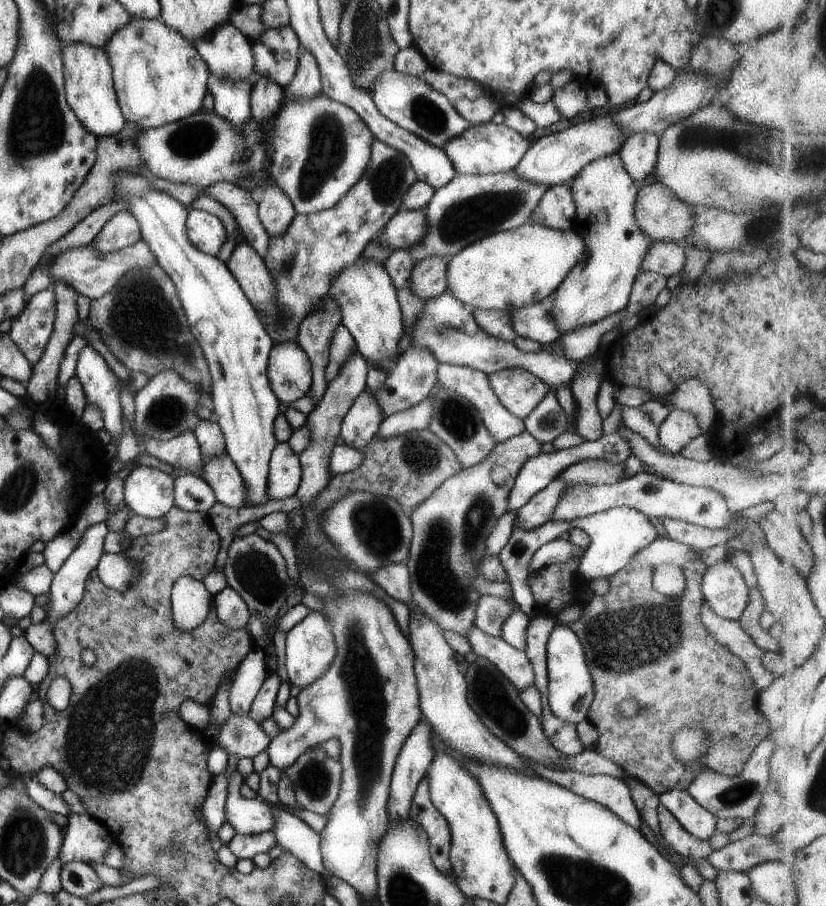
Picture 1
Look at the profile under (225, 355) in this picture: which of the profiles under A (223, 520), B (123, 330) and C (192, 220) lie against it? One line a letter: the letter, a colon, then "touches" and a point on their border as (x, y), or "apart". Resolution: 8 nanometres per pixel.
A: touches (259, 503)
B: touches (189, 328)
C: touches (190, 241)

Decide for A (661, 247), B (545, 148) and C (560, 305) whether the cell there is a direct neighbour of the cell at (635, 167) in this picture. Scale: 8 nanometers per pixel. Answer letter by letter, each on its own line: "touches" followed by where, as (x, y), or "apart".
A: apart
B: touches (620, 144)
C: touches (624, 167)

